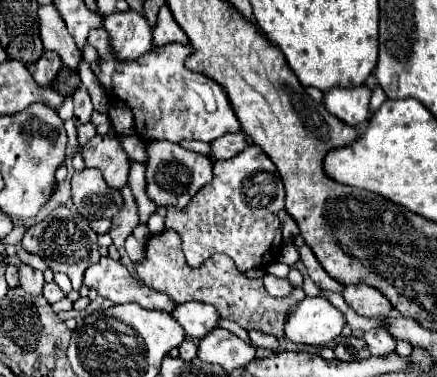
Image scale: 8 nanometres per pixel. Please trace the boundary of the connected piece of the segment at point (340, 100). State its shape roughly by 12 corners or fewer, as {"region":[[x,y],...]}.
{"region":[[333,87],[325,107],[357,127],[369,117],[371,89]]}

